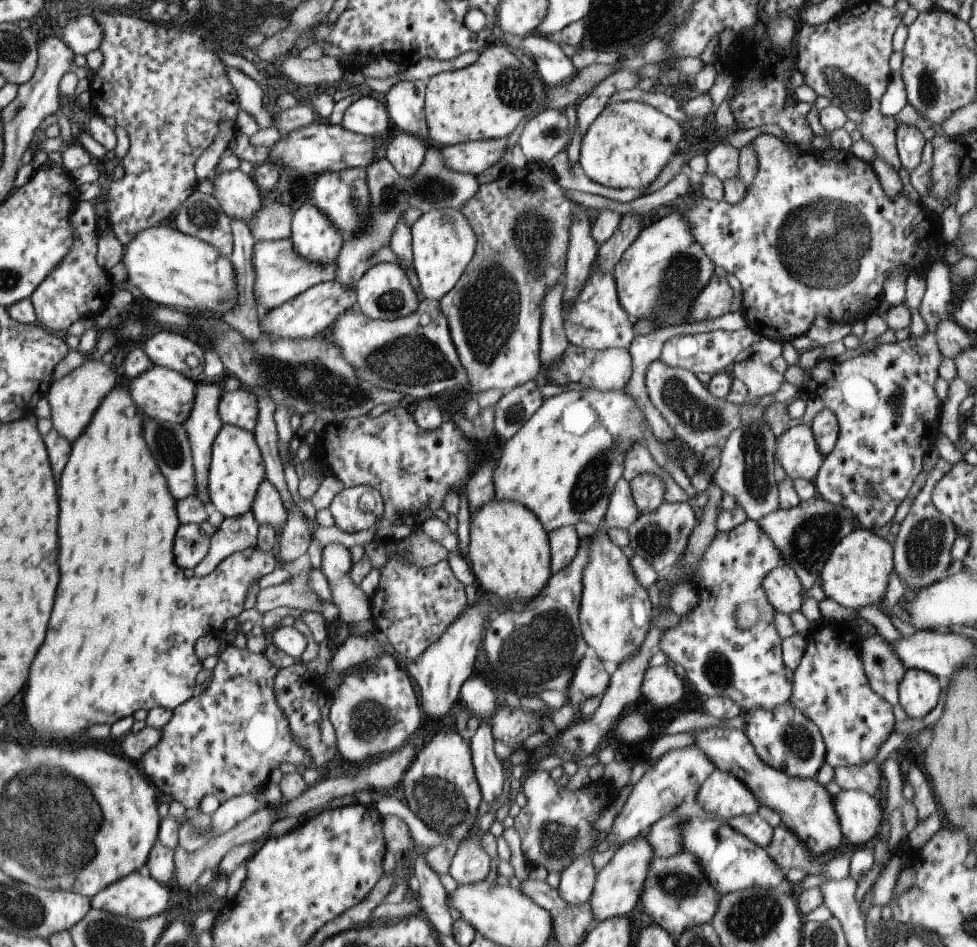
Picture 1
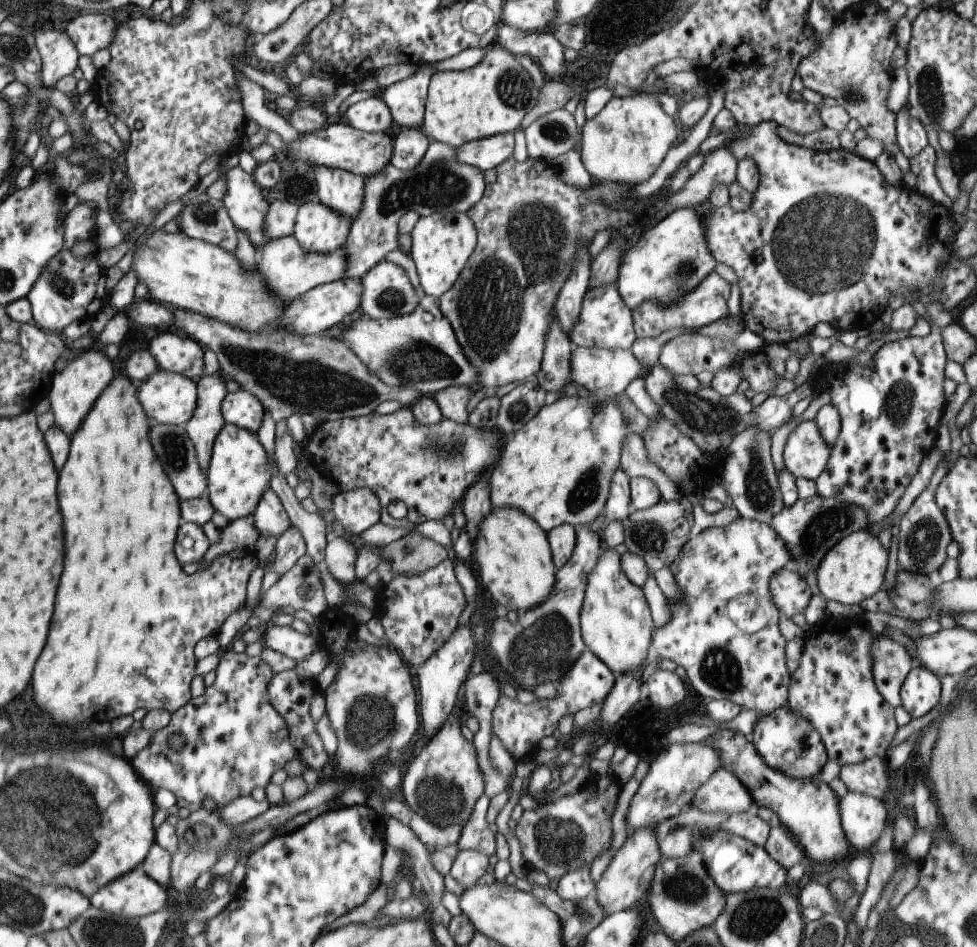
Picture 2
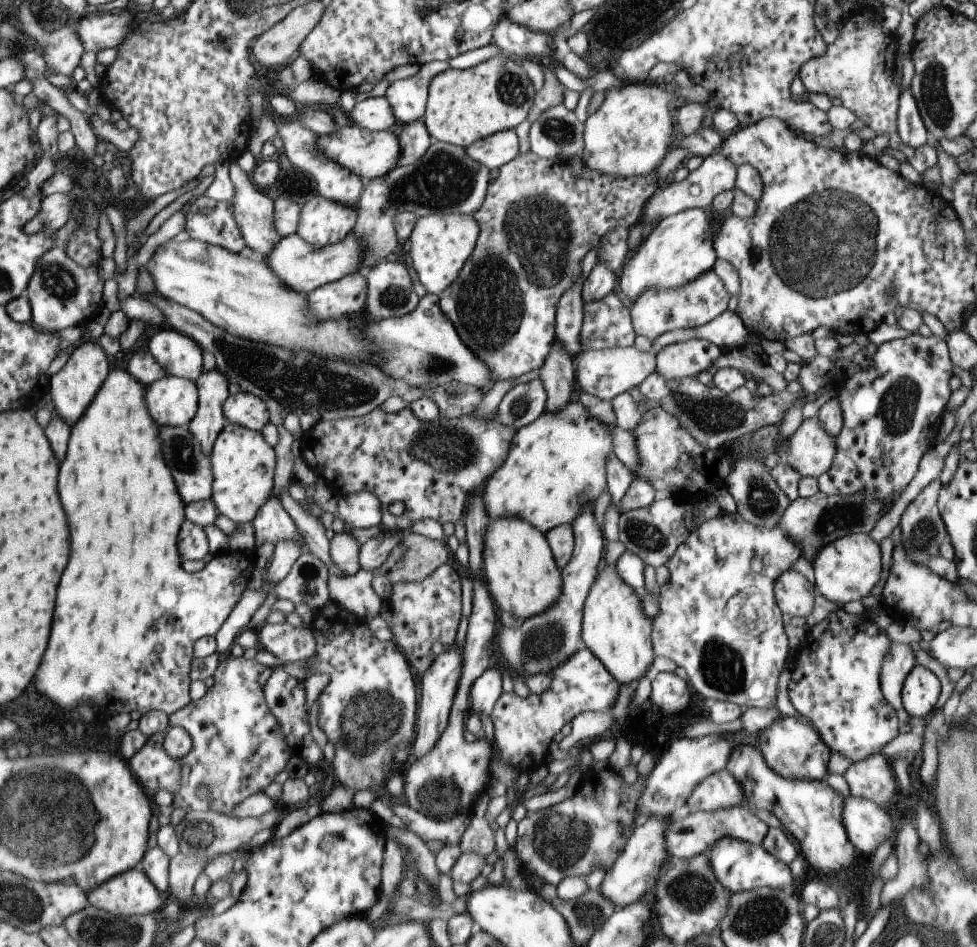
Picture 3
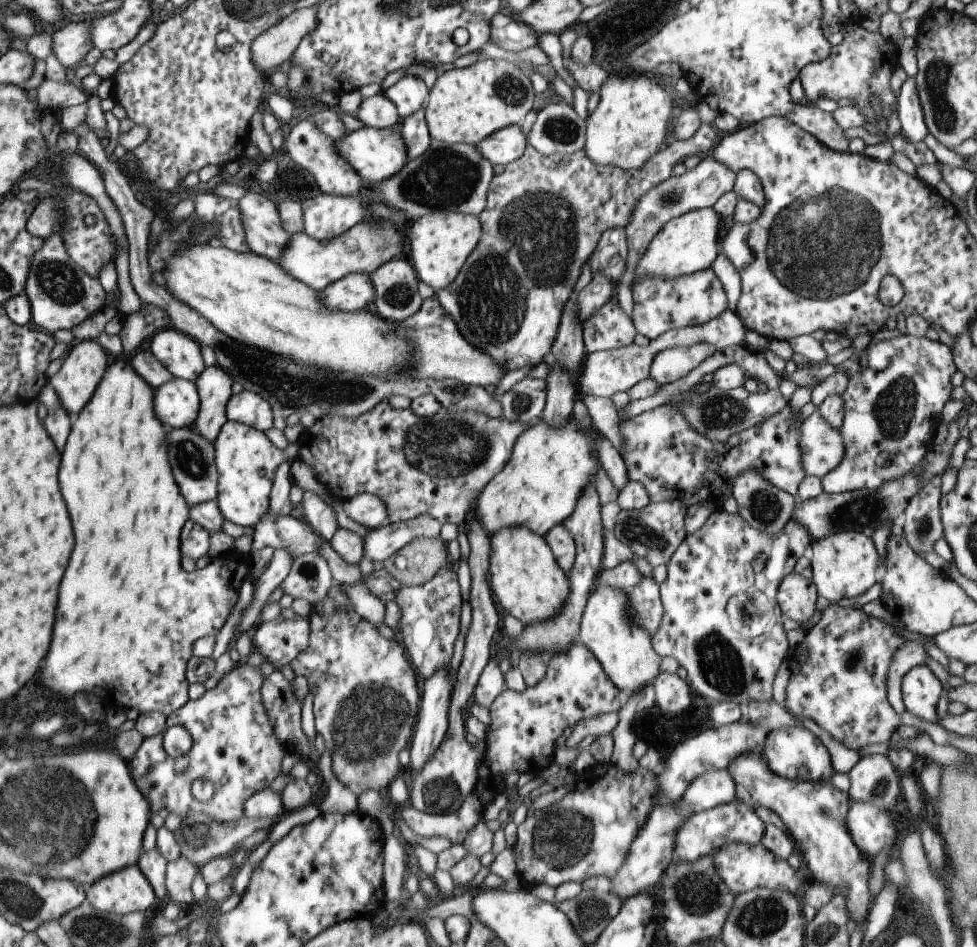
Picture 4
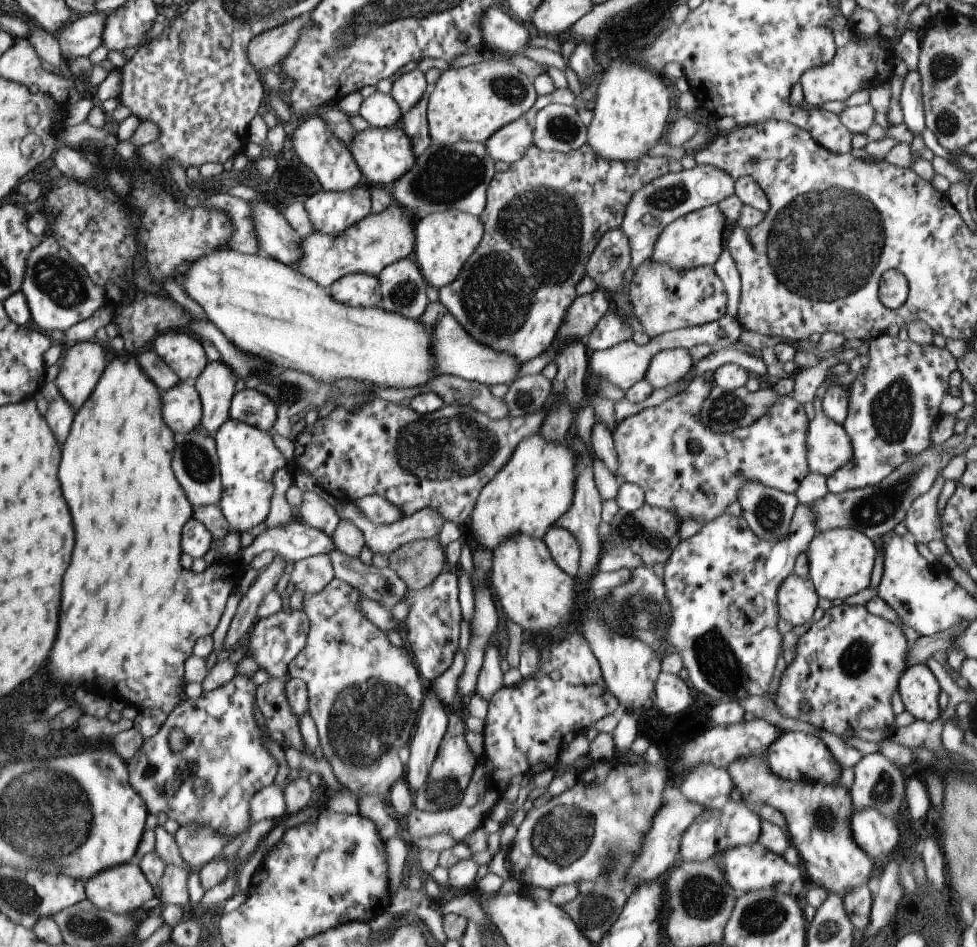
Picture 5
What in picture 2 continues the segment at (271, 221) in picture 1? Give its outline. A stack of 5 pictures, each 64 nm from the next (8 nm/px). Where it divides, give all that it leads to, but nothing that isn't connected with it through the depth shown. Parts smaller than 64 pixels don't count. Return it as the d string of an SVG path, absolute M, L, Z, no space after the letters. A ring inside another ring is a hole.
M272 201L265 218L265 233L271 239L292 235L295 231L298 209L299 206L288 201Z

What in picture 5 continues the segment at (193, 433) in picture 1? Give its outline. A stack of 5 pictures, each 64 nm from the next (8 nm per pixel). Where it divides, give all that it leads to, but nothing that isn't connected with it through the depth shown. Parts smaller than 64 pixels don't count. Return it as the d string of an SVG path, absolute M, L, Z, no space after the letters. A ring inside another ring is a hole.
M216 360L210 361L193 382L202 403L200 427L211 437L230 418L229 408L236 393L236 381L233 370L225 362Z

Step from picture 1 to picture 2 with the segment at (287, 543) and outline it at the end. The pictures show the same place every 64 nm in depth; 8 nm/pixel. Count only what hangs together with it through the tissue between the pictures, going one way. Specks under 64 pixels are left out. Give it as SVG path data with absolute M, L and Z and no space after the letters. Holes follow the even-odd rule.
M291 526L281 537L277 538L270 569L279 575L286 574L304 554L306 554L304 537L299 529Z

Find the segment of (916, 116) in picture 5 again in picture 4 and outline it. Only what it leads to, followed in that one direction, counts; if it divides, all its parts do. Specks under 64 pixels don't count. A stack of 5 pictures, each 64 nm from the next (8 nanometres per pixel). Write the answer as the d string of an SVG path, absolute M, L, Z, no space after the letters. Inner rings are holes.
M908 77L901 86L897 98L900 126L912 143L922 142L929 133L923 108L916 88L916 79Z

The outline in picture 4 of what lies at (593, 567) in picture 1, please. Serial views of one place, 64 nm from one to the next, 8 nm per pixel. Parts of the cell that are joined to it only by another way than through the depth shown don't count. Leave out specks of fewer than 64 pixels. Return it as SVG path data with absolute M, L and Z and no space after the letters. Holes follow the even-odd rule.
M594 587L581 618L578 641L594 654L616 689L640 693L660 674L661 656L656 654L647 631L631 622L624 591Z

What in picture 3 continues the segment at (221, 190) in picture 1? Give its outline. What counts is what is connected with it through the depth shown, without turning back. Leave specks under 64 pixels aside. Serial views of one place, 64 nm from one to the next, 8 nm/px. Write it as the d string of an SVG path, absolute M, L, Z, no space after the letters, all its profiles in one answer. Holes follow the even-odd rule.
M237 161L230 162L229 176L236 191L234 197L231 198L233 213L248 252L260 252L260 254L268 256L274 250L274 247L284 238L281 234L278 234L275 227L275 201L267 198L263 192L260 192L250 184L248 173L242 170Z

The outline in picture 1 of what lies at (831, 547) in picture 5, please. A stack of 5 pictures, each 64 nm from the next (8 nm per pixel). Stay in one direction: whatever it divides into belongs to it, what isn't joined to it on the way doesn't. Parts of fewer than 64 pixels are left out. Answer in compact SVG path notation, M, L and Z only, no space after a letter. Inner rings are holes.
M856 528L833 548L820 573L820 585L826 598L858 611L882 600L893 566L893 547L888 541L868 529Z

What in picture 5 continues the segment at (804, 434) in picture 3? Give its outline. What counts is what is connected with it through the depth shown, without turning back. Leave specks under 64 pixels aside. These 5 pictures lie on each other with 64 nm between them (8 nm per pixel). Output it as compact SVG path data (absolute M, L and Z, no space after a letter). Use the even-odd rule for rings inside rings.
M814 398L815 417L807 432L807 463L810 473L834 474L853 458L853 442L843 427L828 418L820 398Z

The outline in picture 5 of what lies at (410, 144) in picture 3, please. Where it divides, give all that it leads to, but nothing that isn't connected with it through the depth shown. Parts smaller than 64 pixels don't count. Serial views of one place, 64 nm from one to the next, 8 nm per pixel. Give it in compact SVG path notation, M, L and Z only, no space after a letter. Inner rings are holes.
M430 90L407 113L403 113L404 132L413 142L415 155L421 155L431 143L429 126L427 123L427 102Z

